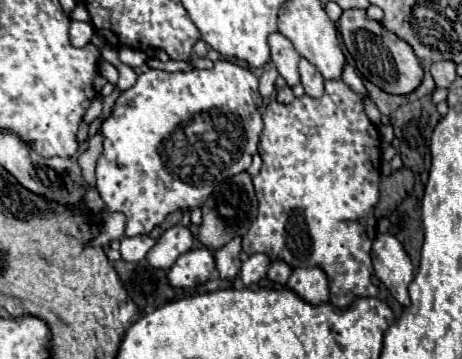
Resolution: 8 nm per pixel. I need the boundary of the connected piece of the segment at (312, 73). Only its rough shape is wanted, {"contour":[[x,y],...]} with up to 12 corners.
{"contour":[[301,58],[299,74],[305,94],[319,98],[325,80],[309,60]]}

